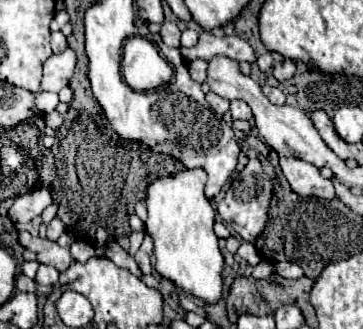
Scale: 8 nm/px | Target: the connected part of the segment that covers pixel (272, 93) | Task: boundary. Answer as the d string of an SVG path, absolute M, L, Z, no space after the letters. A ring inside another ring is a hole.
M263 85L261 89L263 89L263 95L265 95L271 103L275 103L275 105L285 105L285 95L283 95L283 91L281 91L279 87Z

